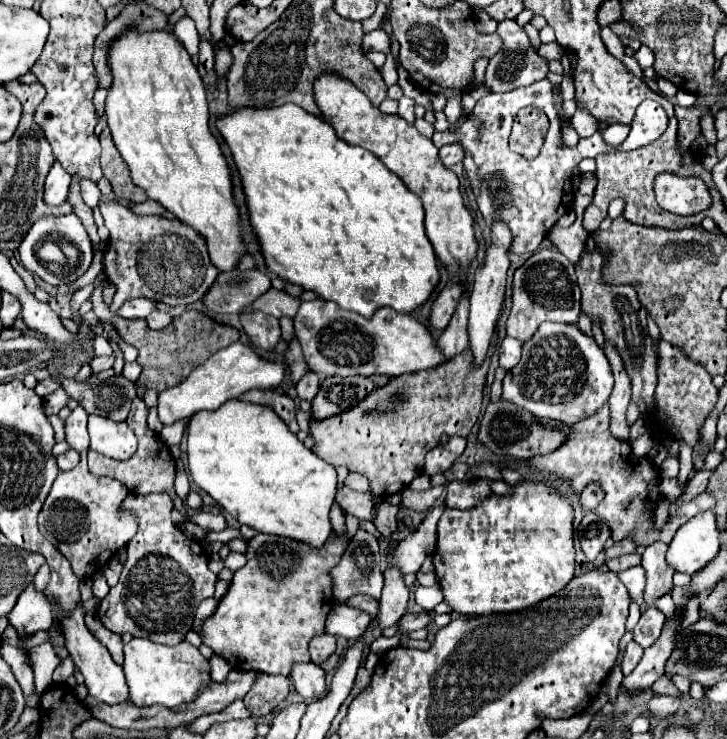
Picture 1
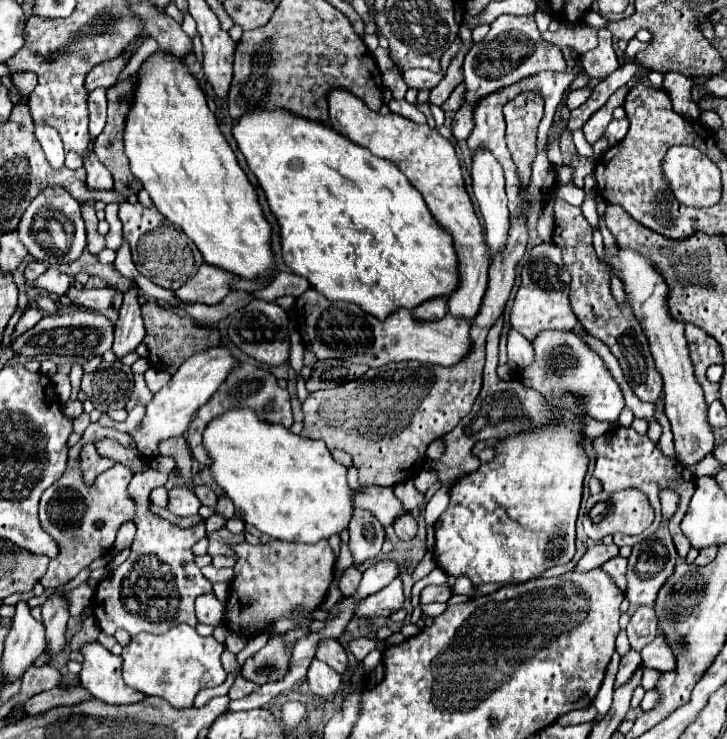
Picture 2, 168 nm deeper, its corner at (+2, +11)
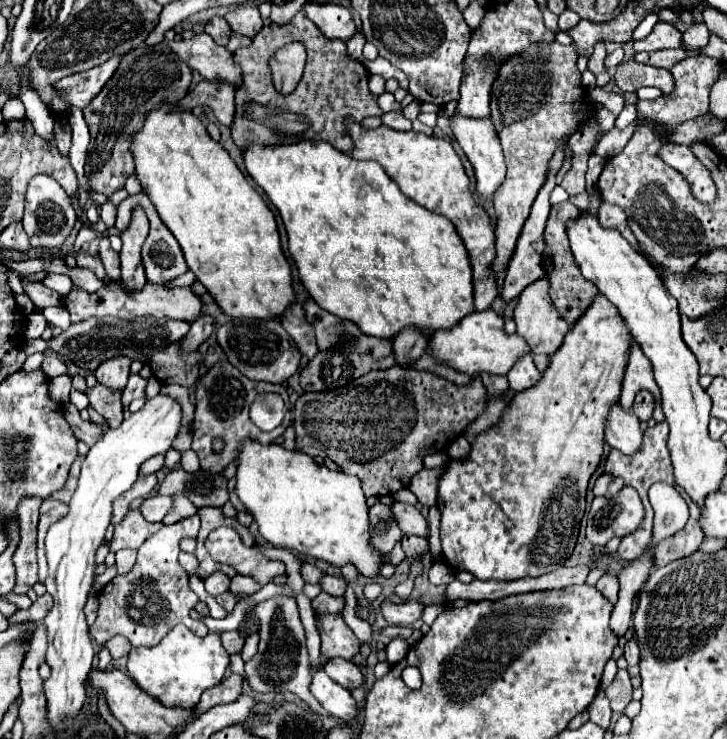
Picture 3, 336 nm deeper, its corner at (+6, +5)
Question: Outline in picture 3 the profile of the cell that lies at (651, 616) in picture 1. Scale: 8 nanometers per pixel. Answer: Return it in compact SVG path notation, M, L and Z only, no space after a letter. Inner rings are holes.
M635 635L625 643L625 659L629 665L639 665L641 655L639 655L639 643L637 643Z

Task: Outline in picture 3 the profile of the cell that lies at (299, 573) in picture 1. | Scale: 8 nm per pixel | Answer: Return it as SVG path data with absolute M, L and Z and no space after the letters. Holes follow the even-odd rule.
M219 527L215 529L207 539L207 551L209 555L219 561L235 567L239 575L253 577L261 587L271 583L275 577L285 575L285 563L277 559L267 559L261 555L255 547L247 549L239 535L231 527ZM209 539L215 539L213 545Z

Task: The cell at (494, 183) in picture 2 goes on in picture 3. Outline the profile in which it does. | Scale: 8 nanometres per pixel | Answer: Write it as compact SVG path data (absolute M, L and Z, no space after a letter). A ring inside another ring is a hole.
M451 115L451 129L457 137L457 143L461 145L463 153L467 155L469 163L473 165L475 171L475 189L477 195L481 199L493 199L495 191L501 187L503 179L505 179L505 161L503 161L503 153L501 153L501 145L499 145L499 137L495 133L495 127L491 123L491 117L483 117L483 119L465 119L459 115Z

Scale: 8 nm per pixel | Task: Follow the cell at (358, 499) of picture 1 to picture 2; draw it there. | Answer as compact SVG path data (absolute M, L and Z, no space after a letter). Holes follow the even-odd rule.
M363 487L355 493L355 507L371 509L383 527L391 527L399 517L407 513L403 503L387 487Z

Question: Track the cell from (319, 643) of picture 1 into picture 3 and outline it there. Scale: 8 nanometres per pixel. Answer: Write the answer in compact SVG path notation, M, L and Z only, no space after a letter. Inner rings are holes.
M329 659L325 665L323 665L323 671L339 685L343 685L345 689L355 689L363 683L363 673L361 669L347 661L347 659Z

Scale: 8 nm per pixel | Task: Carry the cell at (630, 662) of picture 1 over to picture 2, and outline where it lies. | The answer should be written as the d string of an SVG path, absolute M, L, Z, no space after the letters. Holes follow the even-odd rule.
M631 649L631 651L621 659L619 673L617 673L617 679L615 679L615 689L621 687L621 685L625 685L625 683L629 683L631 677L633 677L633 673L639 669L639 665L641 665L641 655Z

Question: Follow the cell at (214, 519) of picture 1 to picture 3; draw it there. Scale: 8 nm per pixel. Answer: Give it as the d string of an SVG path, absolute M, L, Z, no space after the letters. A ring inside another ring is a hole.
M155 495L155 497L149 497L143 505L141 505L141 513L147 521L163 521L165 515L173 509L175 505L175 499L173 497L165 497L165 495Z

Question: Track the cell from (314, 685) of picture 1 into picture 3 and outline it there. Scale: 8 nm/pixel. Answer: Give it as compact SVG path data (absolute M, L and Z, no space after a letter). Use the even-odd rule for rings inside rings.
M323 671L313 673L311 693L327 713L331 713L333 717L337 717L343 723L351 721L357 715L357 705L355 705L355 699L351 697L351 693L345 687L341 687L339 683L335 683L333 679L329 679Z

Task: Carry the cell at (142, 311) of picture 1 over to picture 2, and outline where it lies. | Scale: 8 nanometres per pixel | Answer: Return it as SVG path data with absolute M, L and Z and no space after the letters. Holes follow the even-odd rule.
M71 287L67 291L67 297L71 299L73 307L87 307L87 309L95 309L95 311L107 311L113 303L115 297L115 289L75 289Z

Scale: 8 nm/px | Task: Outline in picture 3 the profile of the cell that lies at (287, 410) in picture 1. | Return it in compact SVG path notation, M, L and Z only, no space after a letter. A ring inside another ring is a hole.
M217 363L215 367L211 367L205 377L199 379L197 383L197 391L195 391L195 421L193 421L193 451L199 457L199 463L205 471L211 473L221 473L233 459L235 459L235 447L241 443L243 437L251 437L259 443L273 443L277 437L283 435L283 431L287 429L277 427L271 433L265 433L261 429L257 429L251 421L249 421L249 405L253 403L257 393L263 391L277 391L277 385L265 383L265 381L251 381L247 379L237 367L233 367L231 363ZM221 439L223 441L223 449L215 451L213 449L213 441Z

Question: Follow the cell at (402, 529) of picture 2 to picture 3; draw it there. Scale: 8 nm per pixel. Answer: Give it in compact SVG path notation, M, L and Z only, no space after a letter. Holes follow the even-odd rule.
M403 535L403 539L401 539L401 547L403 547L403 551L405 551L405 555L407 555L409 559L413 559L413 557L421 557L423 553L429 551L427 539L417 537L417 535Z

